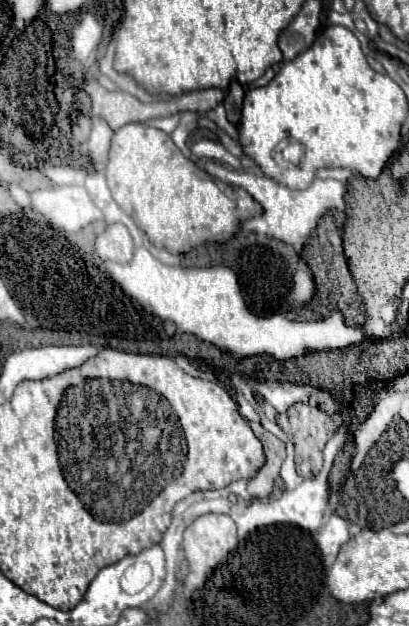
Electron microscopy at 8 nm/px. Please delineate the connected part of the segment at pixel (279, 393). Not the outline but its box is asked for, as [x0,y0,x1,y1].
[254,384,308,412]

